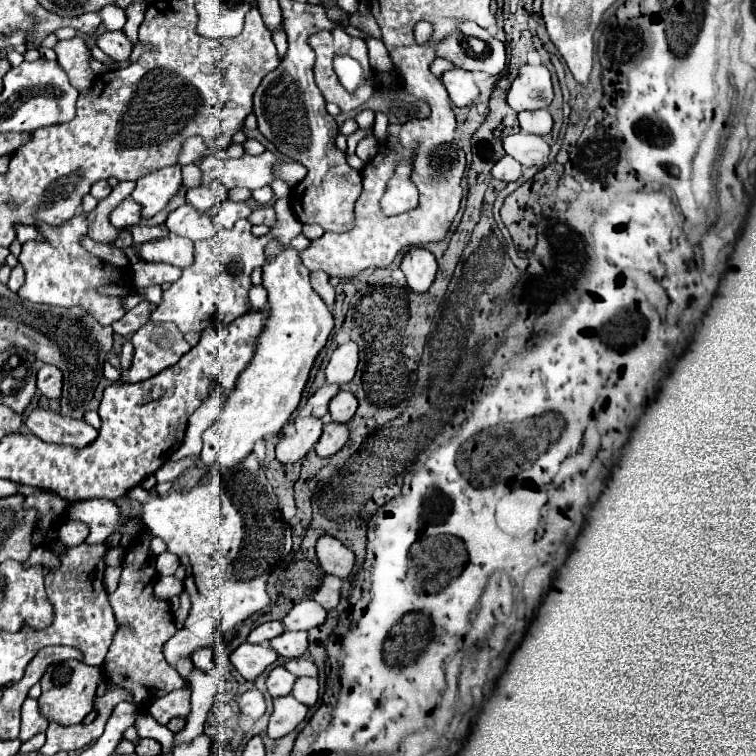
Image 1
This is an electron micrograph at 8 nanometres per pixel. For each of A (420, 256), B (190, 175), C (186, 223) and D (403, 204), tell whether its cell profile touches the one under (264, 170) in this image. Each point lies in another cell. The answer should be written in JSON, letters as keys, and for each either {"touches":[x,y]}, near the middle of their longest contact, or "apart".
{"A":"apart","B":{"touches":[200,174]},"C":"apart","D":"apart"}

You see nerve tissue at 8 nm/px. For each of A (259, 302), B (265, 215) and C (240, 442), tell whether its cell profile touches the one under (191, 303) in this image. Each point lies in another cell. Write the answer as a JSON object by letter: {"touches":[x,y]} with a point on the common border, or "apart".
{"A":{"touches":[248,299]},"B":{"touches":[275,215]},"C":{"touches":[267,249]}}

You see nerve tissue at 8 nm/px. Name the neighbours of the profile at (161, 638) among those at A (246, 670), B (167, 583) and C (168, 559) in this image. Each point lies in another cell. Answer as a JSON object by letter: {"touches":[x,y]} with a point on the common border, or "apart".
{"A":"apart","B":{"touches":[154,592]},"C":{"touches":[156,569]}}

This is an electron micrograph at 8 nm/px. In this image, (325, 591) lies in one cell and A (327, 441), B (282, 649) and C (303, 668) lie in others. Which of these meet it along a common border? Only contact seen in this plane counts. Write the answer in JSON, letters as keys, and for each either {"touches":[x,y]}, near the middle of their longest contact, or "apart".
{"A":"apart","B":"apart","C":"apart"}

